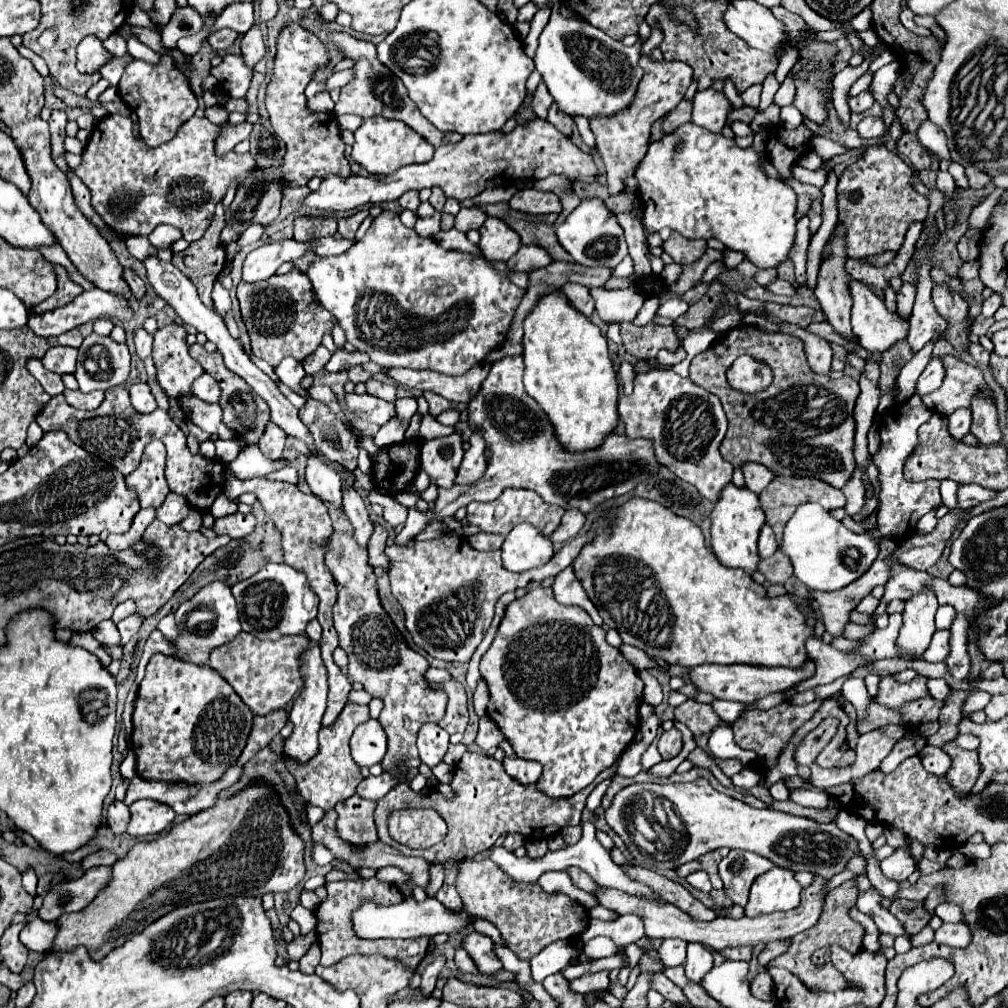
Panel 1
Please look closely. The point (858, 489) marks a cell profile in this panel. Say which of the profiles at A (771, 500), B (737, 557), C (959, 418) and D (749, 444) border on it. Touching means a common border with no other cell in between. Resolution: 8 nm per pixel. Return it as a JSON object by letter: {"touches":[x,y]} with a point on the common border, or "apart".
{"A":{"touches":[844,496]},"B":"apart","C":"apart","D":{"touches":[850,477]}}

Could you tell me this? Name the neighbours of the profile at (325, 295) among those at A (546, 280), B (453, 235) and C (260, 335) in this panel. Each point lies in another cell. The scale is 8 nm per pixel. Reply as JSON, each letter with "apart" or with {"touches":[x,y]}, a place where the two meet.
{"A":{"touches":[513,314]},"B":{"touches":[455,249]},"C":{"touches":[328,312]}}

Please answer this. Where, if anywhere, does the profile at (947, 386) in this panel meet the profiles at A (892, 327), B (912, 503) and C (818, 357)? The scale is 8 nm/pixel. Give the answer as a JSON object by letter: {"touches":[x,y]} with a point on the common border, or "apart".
{"A":"apart","B":{"touches":[926,406]},"C":"apart"}

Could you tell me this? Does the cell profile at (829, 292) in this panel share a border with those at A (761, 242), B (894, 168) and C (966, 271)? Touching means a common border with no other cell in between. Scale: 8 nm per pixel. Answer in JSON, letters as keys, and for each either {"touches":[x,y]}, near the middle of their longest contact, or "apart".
{"A":"apart","B":{"touches":[844,251]},"C":"apart"}

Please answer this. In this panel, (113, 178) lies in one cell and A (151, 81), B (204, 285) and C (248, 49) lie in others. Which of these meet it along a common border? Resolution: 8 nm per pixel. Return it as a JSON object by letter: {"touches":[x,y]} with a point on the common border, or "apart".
{"A":{"touches":[164,141]},"B":{"touches":[208,225]},"C":"apart"}

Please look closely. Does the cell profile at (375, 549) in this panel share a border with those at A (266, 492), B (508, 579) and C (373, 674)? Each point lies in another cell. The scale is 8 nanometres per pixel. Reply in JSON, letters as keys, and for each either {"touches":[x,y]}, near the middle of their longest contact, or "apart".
{"A":"apart","B":{"touches":[387,557]},"C":{"touches":[368,558]}}

